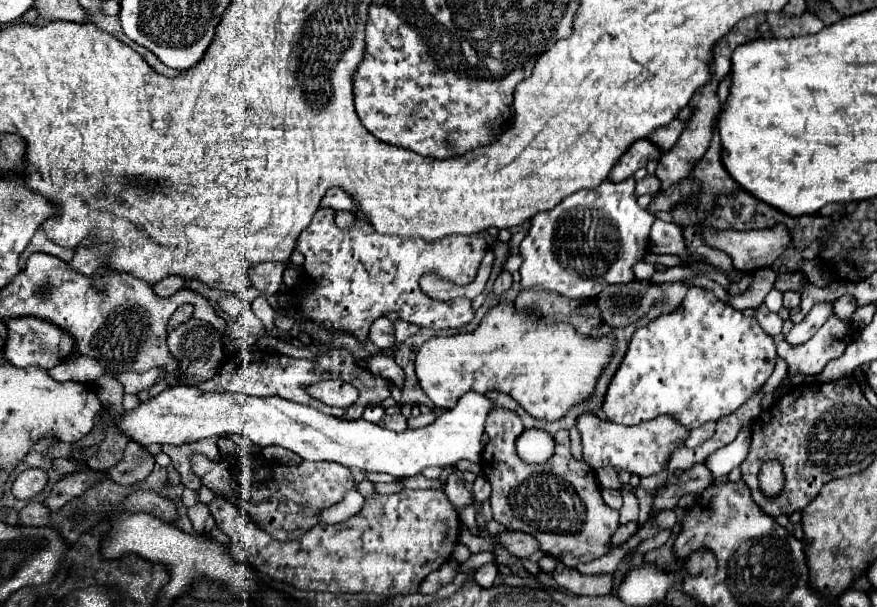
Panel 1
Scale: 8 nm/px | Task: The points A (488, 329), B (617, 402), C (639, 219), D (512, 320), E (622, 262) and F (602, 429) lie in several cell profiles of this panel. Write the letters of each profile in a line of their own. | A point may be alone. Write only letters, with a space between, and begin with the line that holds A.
A D
B
C E
F

